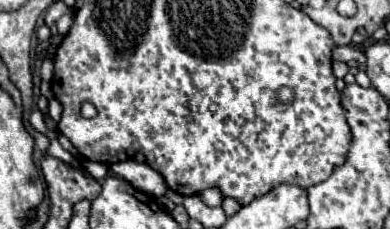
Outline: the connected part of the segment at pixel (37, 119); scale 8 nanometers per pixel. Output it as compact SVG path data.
M34 109L29 119L30 124L37 131L45 134L50 140L57 139L57 134L54 134L53 131L47 129L43 115L38 109Z

